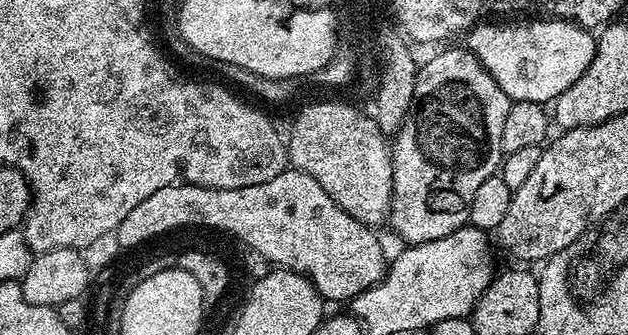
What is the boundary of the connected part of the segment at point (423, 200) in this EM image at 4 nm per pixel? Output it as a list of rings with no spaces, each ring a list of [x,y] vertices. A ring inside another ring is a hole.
[[[465,46],[446,48],[443,52],[436,53],[427,64],[423,63],[419,67],[418,77],[416,78],[416,90],[414,91],[414,101],[408,110],[408,114],[402,120],[402,125],[398,127],[398,131],[393,133],[392,136],[392,155],[394,161],[392,162],[392,198],[390,199],[388,224],[389,227],[392,226],[398,231],[400,239],[406,240],[402,242],[405,242],[407,245],[432,242],[436,238],[444,238],[448,234],[452,234],[457,228],[467,227],[470,219],[472,198],[476,194],[476,190],[484,183],[484,178],[493,176],[499,171],[504,159],[504,153],[500,146],[500,134],[504,131],[504,118],[508,115],[511,103],[510,96],[504,94],[504,90],[500,90],[496,78],[492,78],[490,71]]]

